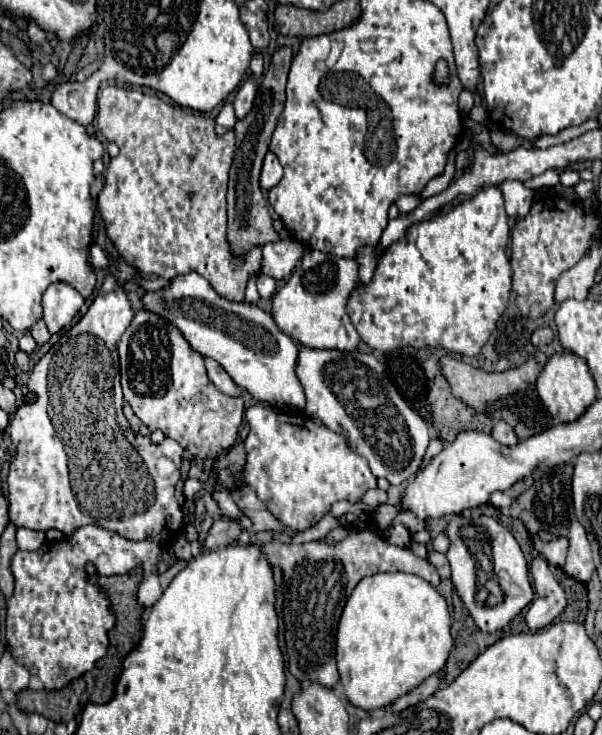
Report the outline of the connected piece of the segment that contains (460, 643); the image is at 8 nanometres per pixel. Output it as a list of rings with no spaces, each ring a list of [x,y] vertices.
[[[458,606],[454,610],[452,638],[454,648],[444,668],[444,682],[454,682],[460,676],[460,672],[464,672],[472,664],[472,660],[476,660],[478,654],[482,654],[490,644],[494,644],[500,638],[500,632],[480,632],[480,628],[472,622],[468,610],[464,606]]]

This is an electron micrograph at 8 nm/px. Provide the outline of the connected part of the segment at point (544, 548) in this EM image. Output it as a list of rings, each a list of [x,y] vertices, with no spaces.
[[[537,534],[532,535],[534,548],[548,560],[548,564],[552,566],[562,566],[566,560],[566,552],[568,552],[568,540],[560,538],[560,542],[542,542]]]

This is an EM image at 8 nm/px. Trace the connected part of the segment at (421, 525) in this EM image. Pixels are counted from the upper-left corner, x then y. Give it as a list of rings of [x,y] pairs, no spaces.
[[[401,511],[397,514],[396,518],[393,519],[391,526],[396,523],[403,523],[412,533],[425,530],[426,521],[416,518],[412,512]]]

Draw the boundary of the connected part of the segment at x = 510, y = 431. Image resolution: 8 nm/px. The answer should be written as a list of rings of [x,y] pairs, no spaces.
[[[498,422],[498,424],[494,426],[492,436],[494,436],[500,444],[504,444],[504,446],[516,446],[516,444],[520,442],[520,438],[514,434],[514,428],[508,426],[508,424],[504,424],[504,422]]]

